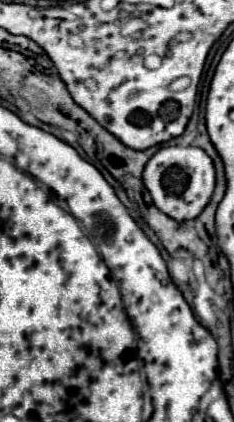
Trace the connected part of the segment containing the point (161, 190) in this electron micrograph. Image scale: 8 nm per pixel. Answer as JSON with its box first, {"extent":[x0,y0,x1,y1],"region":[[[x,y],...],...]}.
{"extent":[143,146,215,222],"region":[[[165,146],[145,164],[143,184],[155,206],[177,222],[197,218],[207,206],[215,188],[215,168],[205,150],[195,146]]]}

